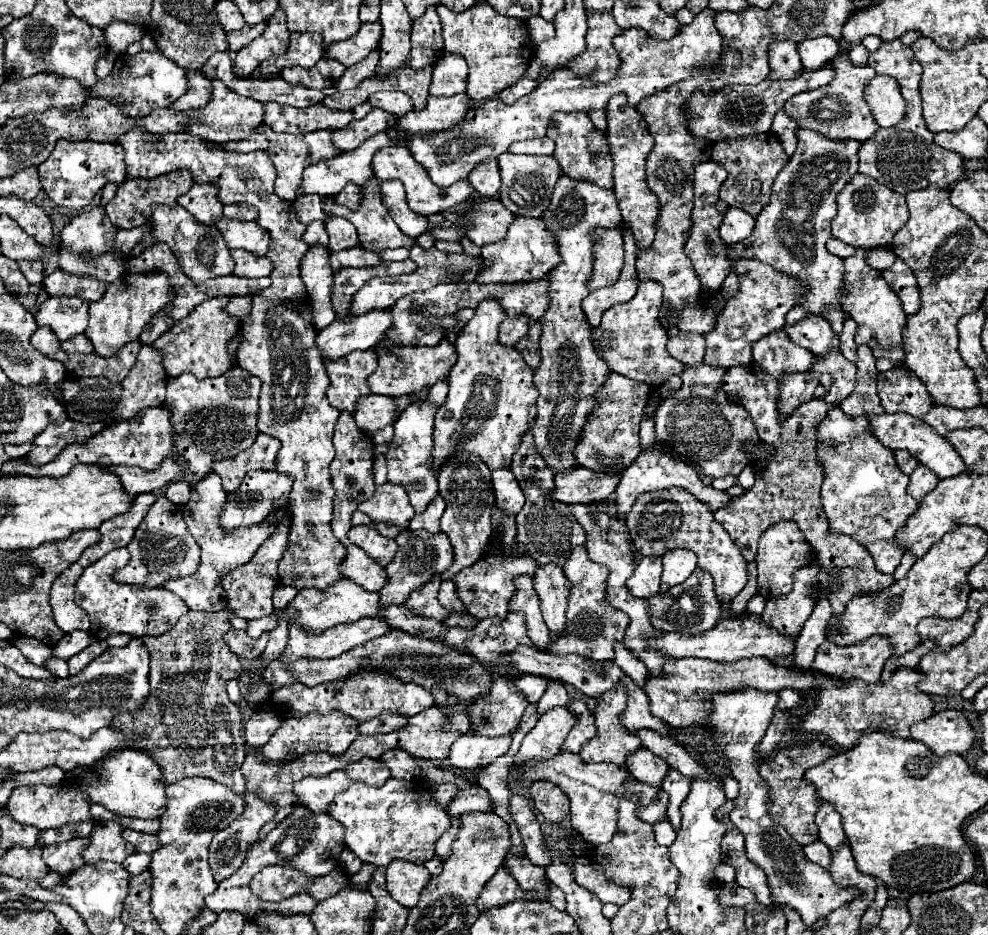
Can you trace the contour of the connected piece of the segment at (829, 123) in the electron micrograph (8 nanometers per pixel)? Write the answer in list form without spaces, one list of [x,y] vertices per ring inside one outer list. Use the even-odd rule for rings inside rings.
[[[836,56],[836,60],[838,60],[836,80],[832,80],[828,86],[822,86],[818,90],[792,96],[784,104],[784,110],[792,120],[798,122],[800,128],[820,132],[822,136],[828,136],[830,140],[866,142],[880,128],[864,100],[864,90],[870,84],[870,80],[876,76],[876,72],[870,66],[854,66],[848,56]]]

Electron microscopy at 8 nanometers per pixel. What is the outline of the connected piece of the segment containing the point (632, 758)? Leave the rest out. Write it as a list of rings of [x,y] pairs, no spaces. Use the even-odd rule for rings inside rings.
[[[646,748],[630,754],[626,760],[626,768],[628,772],[634,772],[634,778],[654,788],[662,788],[662,782],[670,770],[670,766],[660,756],[654,756]]]

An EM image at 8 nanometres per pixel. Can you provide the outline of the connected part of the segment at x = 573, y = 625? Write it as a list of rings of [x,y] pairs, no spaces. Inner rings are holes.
[[[578,546],[572,550],[570,558],[564,566],[566,578],[572,582],[570,598],[568,598],[568,632],[558,636],[548,652],[554,654],[580,654],[588,656],[592,660],[612,660],[614,658],[614,640],[622,640],[622,632],[626,630],[626,614],[618,612],[606,602],[604,590],[608,580],[608,568],[602,564],[596,564],[588,558],[588,552],[584,546]]]

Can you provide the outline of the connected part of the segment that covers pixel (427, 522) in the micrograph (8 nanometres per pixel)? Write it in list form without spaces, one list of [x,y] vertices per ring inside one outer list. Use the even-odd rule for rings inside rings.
[[[436,496],[422,514],[416,514],[416,516],[410,520],[410,526],[408,526],[408,528],[410,528],[410,530],[420,530],[420,528],[424,528],[424,530],[428,530],[428,532],[432,532],[432,534],[440,532],[440,518],[442,518],[442,514],[444,514],[444,508],[446,508],[446,504],[444,504],[442,496]]]

